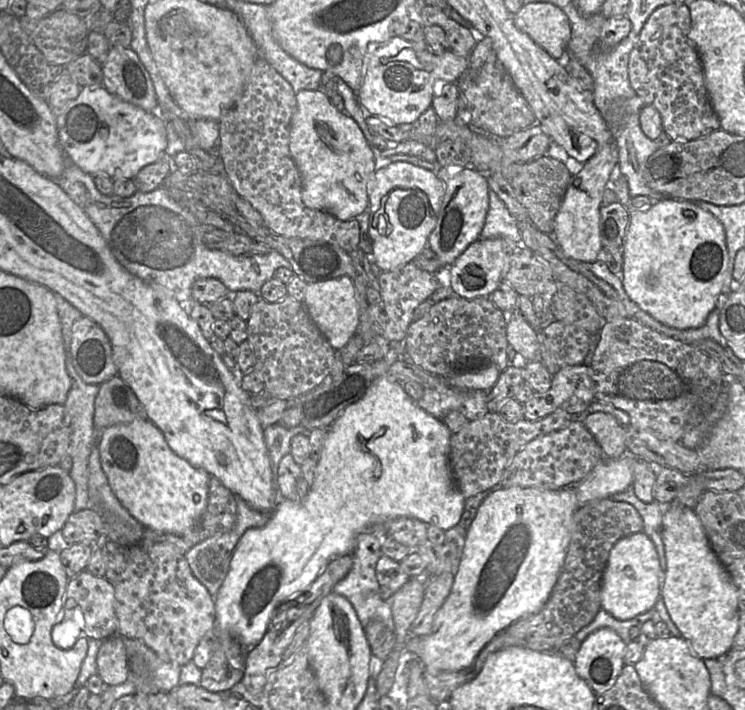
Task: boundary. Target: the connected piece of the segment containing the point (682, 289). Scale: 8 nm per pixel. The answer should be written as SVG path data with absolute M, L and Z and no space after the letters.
M662 198L655 200L652 205L645 209L629 211L629 224L627 226L624 244L622 246L623 267L622 267L622 283L625 292L629 298L636 303L641 310L648 313L655 320L670 328L684 330L701 327L717 304L717 299L722 291L724 273L727 266L727 247L725 230L722 223L710 212L703 210L695 203L688 200Z

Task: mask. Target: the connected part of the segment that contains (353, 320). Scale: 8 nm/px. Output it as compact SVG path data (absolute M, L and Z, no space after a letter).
M348 276L307 283L303 303L312 321L335 351L343 349L351 337L357 333L360 321L359 306L355 298L353 280Z

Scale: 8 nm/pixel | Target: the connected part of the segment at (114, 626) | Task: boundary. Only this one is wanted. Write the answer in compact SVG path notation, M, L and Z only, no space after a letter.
M82 571L70 578L64 595L64 611L71 611L73 619L88 639L105 640L118 635L118 619L114 608L115 585L106 578L98 578Z

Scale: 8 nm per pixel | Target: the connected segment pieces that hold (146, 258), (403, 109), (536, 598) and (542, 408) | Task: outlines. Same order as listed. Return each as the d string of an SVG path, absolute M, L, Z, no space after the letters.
M67 162L62 174L52 180L95 225L116 260L130 274L169 292L183 306L192 303L192 286L198 279L215 278L231 293L249 290L259 295L261 287L274 277L276 269L291 269L290 263L274 250L265 255L233 256L207 248L203 241L206 228L170 196L165 186L148 193L137 191L123 198L101 194L93 178Z
M393 35L373 51L358 89L358 99L372 116L397 125L413 124L431 106L437 86L457 82L467 69L468 56L456 55L451 51L434 54L425 43Z
M512 486L498 489L483 500L465 536L463 554L452 589L435 614L430 633L419 636L420 652L416 657L429 673L459 671L470 667L496 634L544 607L563 567L571 539L573 516L579 507L573 487L543 490Z
M563 366L552 376L550 389L545 393L534 393L523 405L524 417L528 421L537 421L561 409L577 416L584 413L595 400L595 384L590 366Z

